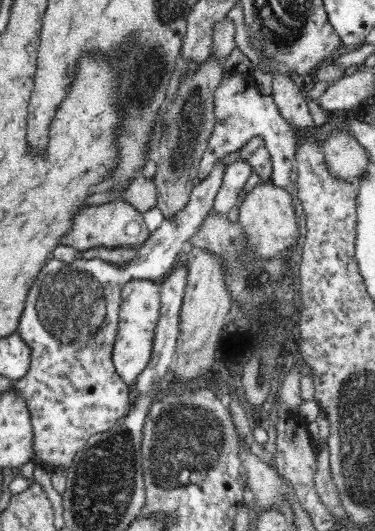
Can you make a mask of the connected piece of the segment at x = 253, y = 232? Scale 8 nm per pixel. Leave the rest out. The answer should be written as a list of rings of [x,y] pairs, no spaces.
[[[261,182],[245,193],[239,205],[236,222],[246,235],[246,243],[264,259],[273,259],[280,253],[286,254],[299,237],[299,225],[291,200],[295,195],[286,188],[277,187],[273,182]]]

